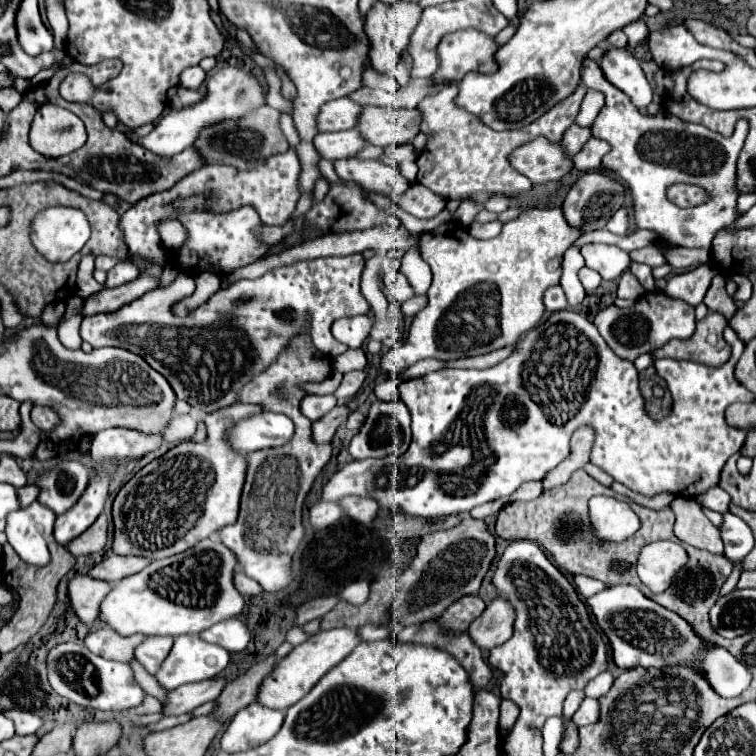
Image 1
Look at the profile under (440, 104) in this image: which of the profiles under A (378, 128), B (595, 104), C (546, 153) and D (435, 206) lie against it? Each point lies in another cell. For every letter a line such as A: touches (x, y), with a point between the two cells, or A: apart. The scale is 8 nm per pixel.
A: touches (421, 118)
B: touches (580, 104)
C: touches (520, 146)
D: touches (430, 189)

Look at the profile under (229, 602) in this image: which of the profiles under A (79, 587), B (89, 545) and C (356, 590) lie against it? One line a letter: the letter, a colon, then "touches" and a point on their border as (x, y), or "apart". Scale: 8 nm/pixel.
A: touches (102, 601)
B: apart
C: apart

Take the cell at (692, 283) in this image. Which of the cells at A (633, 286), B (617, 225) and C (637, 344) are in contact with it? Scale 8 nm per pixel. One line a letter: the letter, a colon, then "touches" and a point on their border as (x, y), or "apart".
A: apart
B: apart
C: touches (678, 298)

